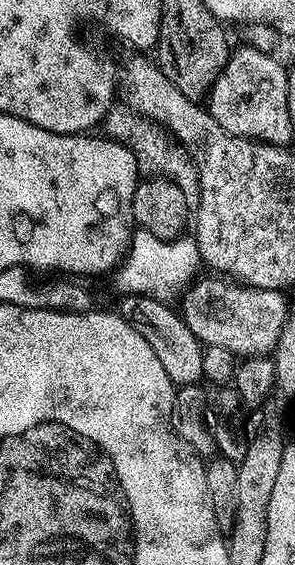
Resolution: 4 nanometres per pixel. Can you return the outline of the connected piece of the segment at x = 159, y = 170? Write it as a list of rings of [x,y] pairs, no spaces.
[[[111,107],[106,112],[106,119],[102,122],[100,129],[109,140],[120,143],[128,147],[128,151],[132,151],[138,164],[139,174],[146,177],[163,177],[176,183],[176,187],[184,191],[184,199],[190,210],[197,210],[202,198],[198,168],[194,165],[194,160],[188,155],[186,148],[176,138],[171,137],[162,126],[146,117],[141,117],[139,113],[134,113],[128,108]]]

